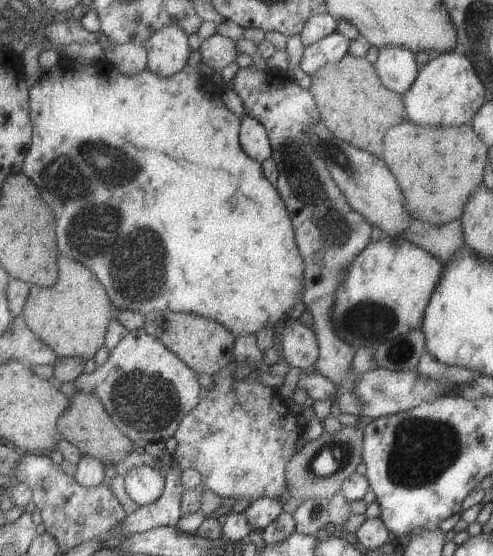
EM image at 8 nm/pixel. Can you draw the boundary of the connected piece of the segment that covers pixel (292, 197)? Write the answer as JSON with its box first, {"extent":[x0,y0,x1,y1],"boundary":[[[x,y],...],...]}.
{"extent":[229,63,372,390],"boundary":[[[252,63],[239,67],[229,88],[236,92],[245,113],[260,122],[266,130],[271,147],[271,158],[277,169],[277,189],[291,218],[295,242],[303,258],[303,294],[301,300],[310,311],[316,336],[318,357],[313,372],[330,380],[339,390],[353,390],[359,374],[351,370],[355,348],[343,342],[331,326],[331,308],[335,290],[343,282],[353,258],[369,244],[372,226],[355,212],[331,178],[321,156],[311,146],[307,132],[309,124],[320,122],[319,110],[308,90],[300,88],[286,76],[286,71],[266,67],[257,69]]]}

